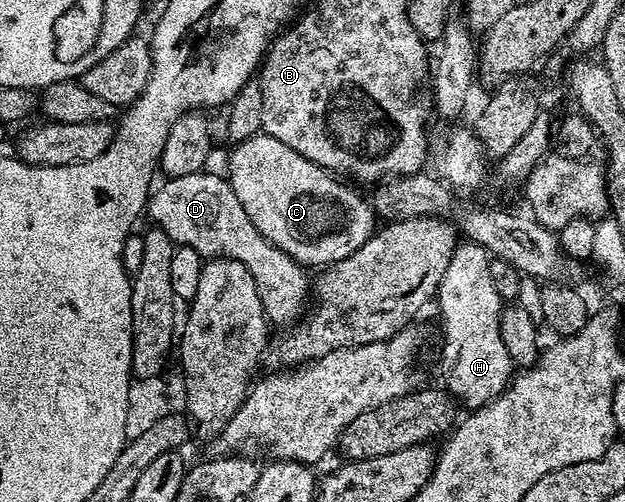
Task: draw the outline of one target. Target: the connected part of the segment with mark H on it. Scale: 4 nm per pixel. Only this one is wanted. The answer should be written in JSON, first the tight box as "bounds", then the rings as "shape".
{"bounds":[435,242,515,409],"shape":[[[458,242],[435,296],[435,303],[441,306],[441,317],[445,321],[445,344],[441,347],[441,371],[445,374],[443,387],[458,404],[466,403],[469,409],[484,407],[492,399],[498,399],[515,375],[515,364],[500,336],[503,301],[499,293],[495,293],[495,281],[491,281],[490,258],[489,252],[479,244]]]}

